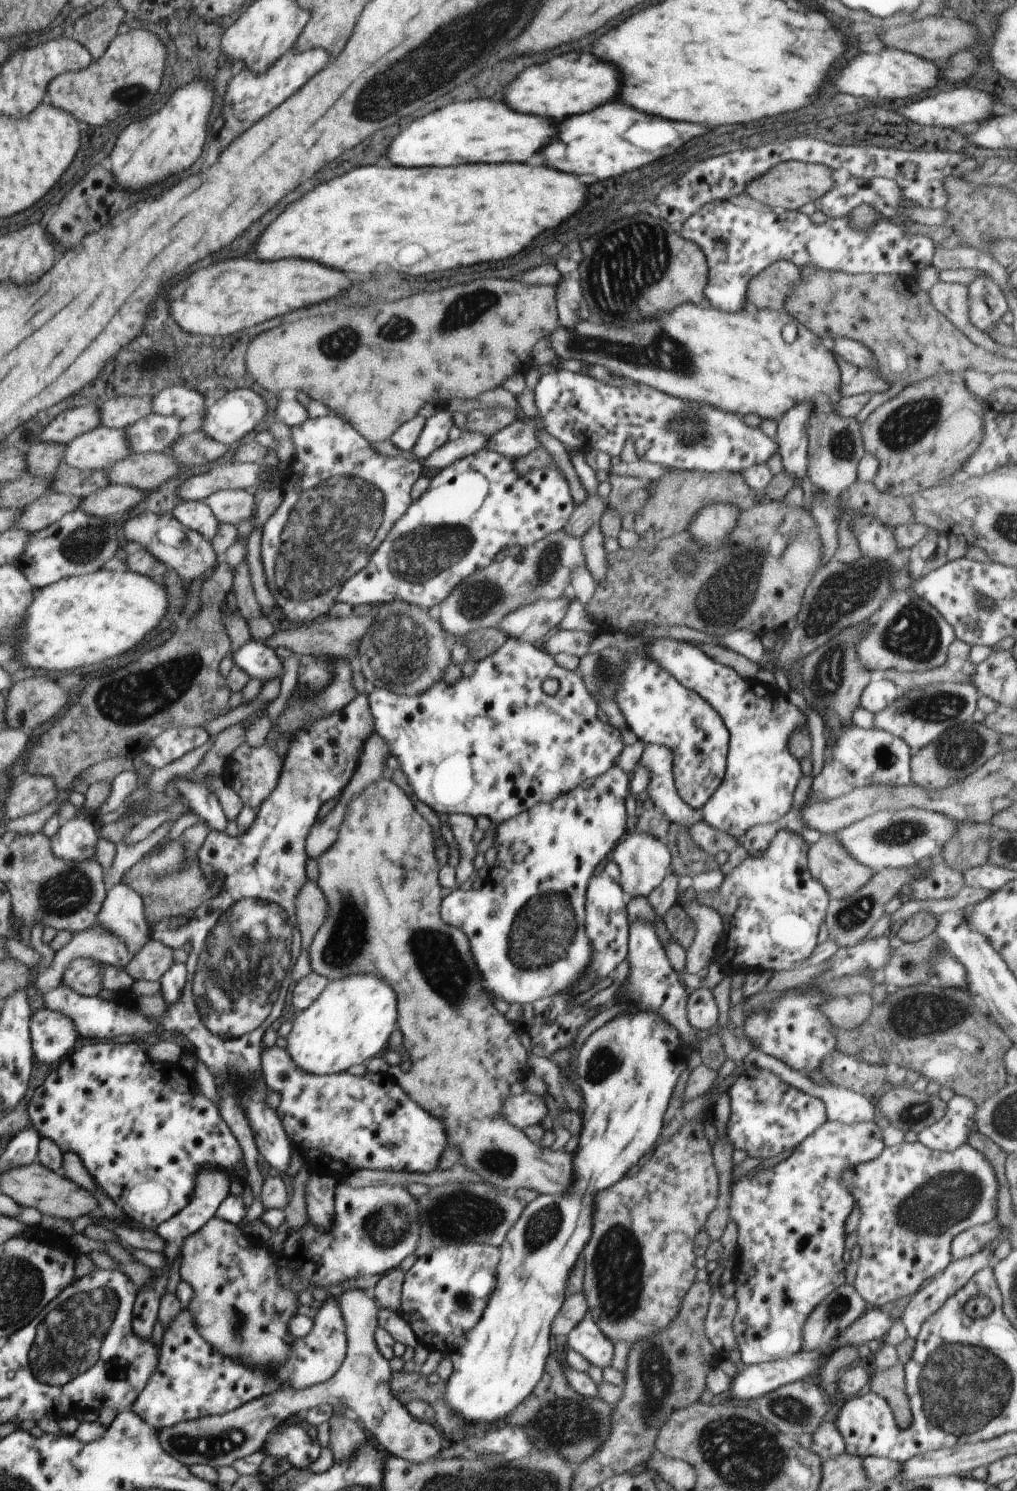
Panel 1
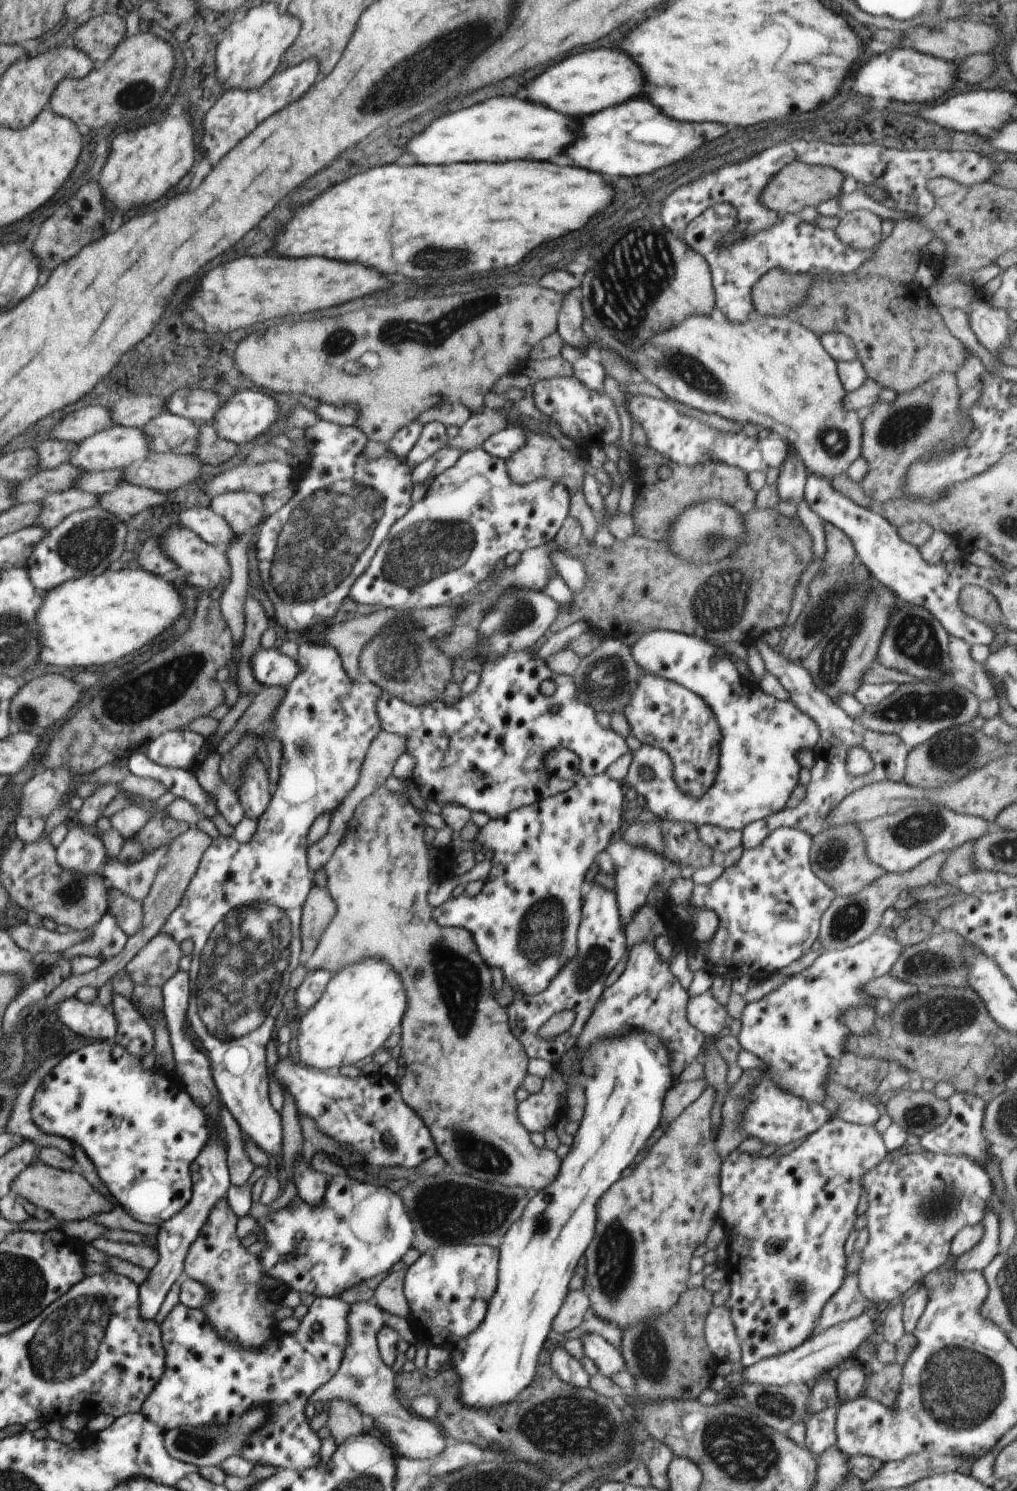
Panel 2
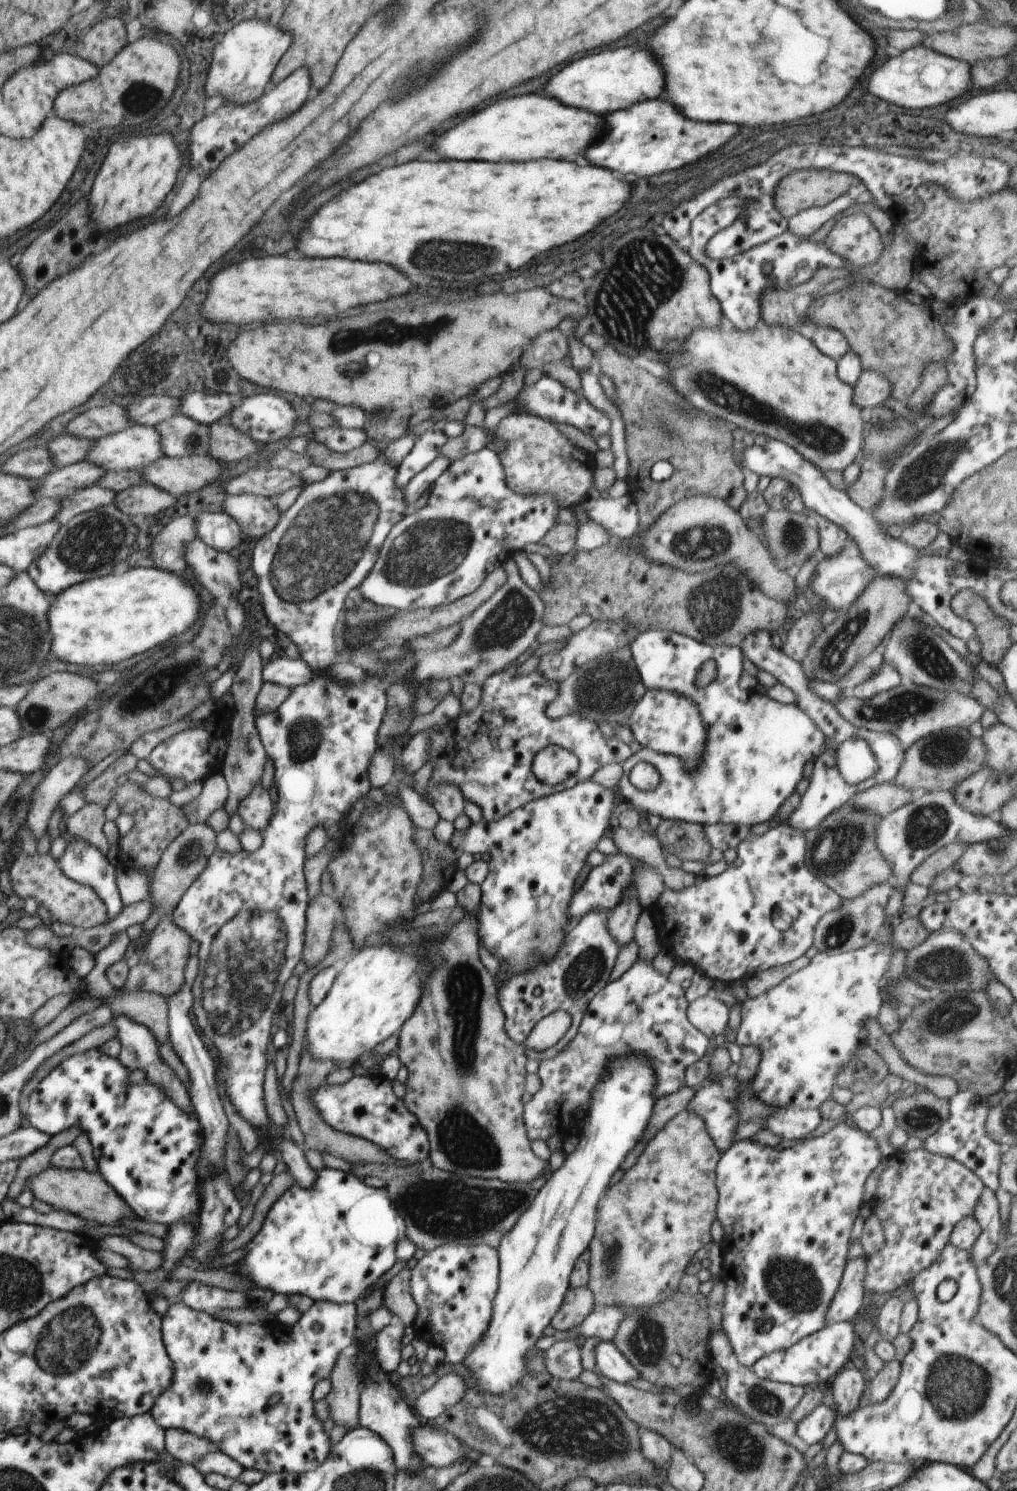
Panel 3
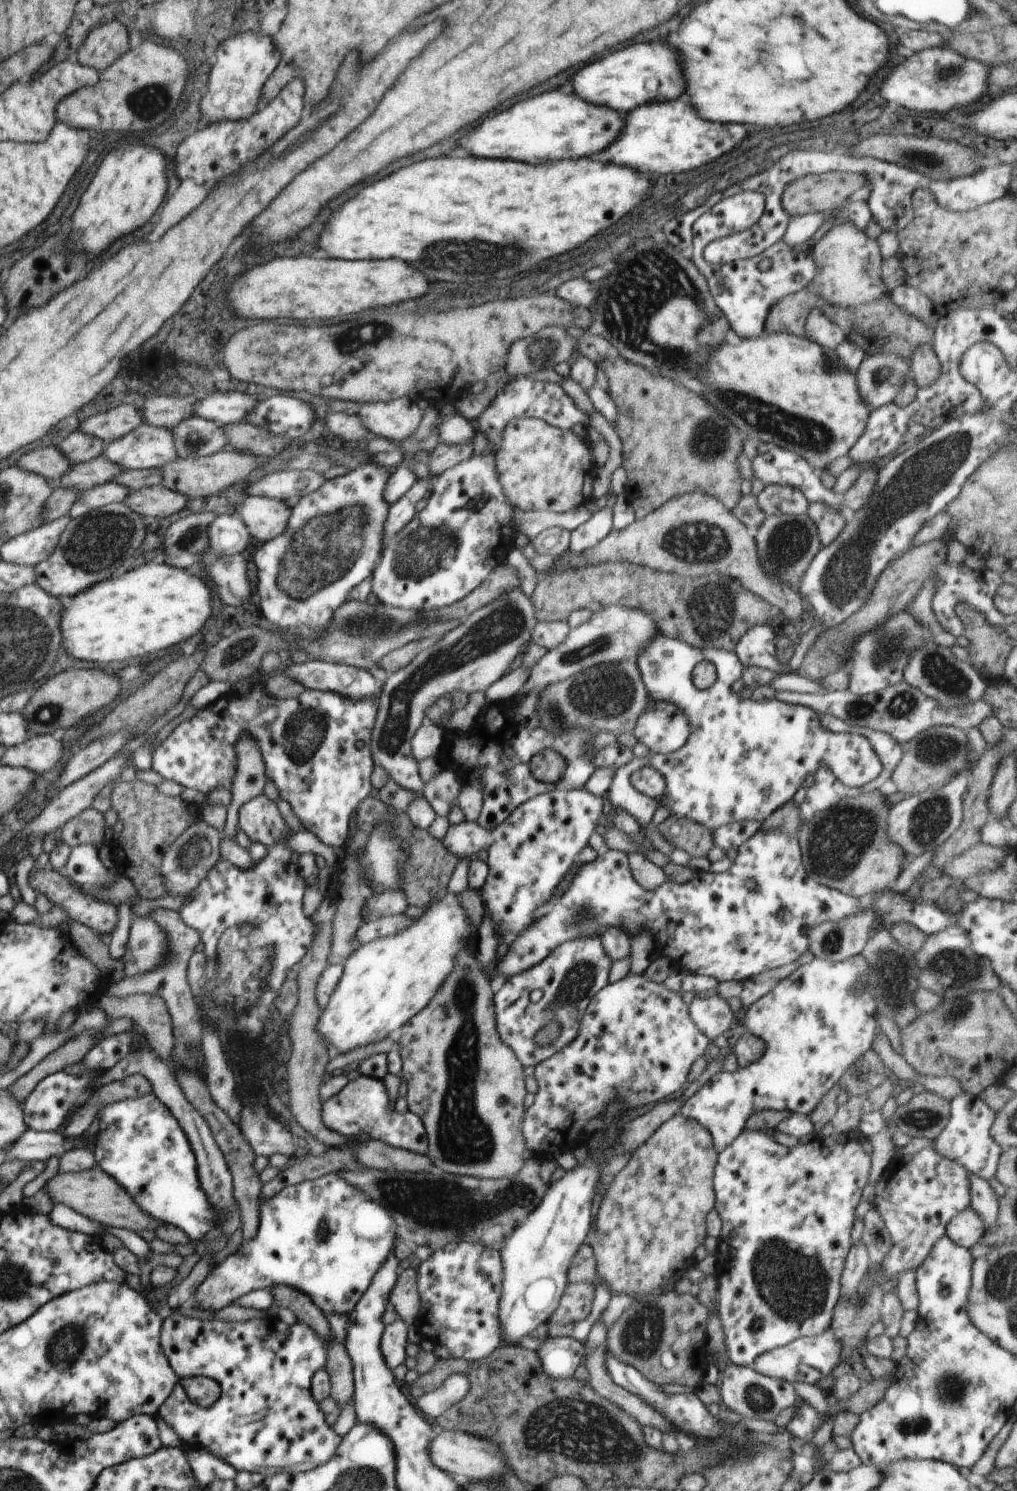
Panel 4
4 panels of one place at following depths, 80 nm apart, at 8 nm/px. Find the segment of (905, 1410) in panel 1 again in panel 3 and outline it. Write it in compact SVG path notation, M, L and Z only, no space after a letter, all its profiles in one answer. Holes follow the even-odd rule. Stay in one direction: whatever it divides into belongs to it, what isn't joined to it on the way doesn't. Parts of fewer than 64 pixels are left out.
M898 1360L886 1362L884 1369L878 1372L874 1378L870 1378L868 1386L865 1386L864 1393L859 1401L859 1407L866 1407L868 1404L882 1403L888 1399L894 1386L899 1382L901 1376L901 1364Z

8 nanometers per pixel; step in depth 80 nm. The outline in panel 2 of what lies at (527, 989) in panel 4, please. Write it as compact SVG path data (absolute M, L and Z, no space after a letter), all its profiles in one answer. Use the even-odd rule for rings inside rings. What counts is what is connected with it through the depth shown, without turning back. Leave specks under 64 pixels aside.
M592 883L591 889L584 894L582 920L578 926L578 952L572 960L562 966L562 970L554 976L554 982L548 984L548 988L542 994L526 996L516 992L514 1002L507 1006L507 1016L510 1030L522 1044L527 1056L546 1060L558 1064L562 1057L575 1046L578 1036L584 1030L584 1024L590 1020L596 1002L600 1000L607 978L616 965L624 958L627 952L625 929L620 920L620 908L618 908L618 896L616 890L606 890L606 886ZM562 1010L572 1010L575 1020L572 1026L556 1036L554 1040L544 1040L538 1036L540 1026L550 1020L554 1014Z

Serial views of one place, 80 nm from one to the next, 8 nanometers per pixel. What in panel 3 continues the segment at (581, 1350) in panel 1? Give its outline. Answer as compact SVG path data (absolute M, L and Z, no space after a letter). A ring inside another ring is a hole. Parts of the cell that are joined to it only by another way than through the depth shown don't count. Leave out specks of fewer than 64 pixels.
M610 1341L601 1342L595 1350L596 1371L610 1380L620 1383L632 1382L638 1378L638 1370L622 1355Z

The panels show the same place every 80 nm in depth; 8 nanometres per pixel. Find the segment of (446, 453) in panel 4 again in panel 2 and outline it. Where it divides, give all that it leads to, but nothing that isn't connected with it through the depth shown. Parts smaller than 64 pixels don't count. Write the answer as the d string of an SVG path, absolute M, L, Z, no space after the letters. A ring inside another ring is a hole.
M484 410L480 414L472 415L457 436L450 440L448 446L456 446L464 452L481 448L490 436L506 428L507 420L506 415L498 415L493 410Z

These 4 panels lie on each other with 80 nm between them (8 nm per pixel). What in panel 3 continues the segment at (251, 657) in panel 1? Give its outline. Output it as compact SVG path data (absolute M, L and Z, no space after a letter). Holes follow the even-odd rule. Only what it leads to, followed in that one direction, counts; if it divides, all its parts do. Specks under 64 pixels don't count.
M278 658L278 660L264 661L262 679L265 682L277 683L288 688L303 686L313 680L315 672L311 666L302 658L289 659Z

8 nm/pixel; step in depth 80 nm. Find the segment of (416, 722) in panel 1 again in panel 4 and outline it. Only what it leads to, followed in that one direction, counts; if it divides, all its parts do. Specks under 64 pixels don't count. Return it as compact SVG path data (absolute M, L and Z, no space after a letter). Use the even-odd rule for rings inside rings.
M532 690L524 696L514 694L503 702L487 704L468 732L454 733L442 742L440 760L445 769L452 771L458 778L480 770L484 802L477 822L486 830L494 830L518 806L540 794L554 792L554 790L568 791L585 786L599 767L618 769L635 758L632 749L617 743L608 745L597 752L594 750L591 759L587 749L595 735L582 728L566 728L566 732L560 732L560 734L548 732L546 728L542 728L542 722L536 716L538 700L540 700L540 691ZM546 748L558 752L566 760L566 772L554 784L536 780L530 768L532 758Z

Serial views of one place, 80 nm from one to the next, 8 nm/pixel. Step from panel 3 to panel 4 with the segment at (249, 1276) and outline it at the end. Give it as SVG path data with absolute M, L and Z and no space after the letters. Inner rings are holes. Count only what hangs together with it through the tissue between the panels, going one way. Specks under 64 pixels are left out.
M330 1172L330 1174L324 1174L324 1176L320 1176L320 1178L316 1178L315 1180L308 1180L301 1184L288 1186L282 1192L278 1192L276 1196L259 1202L259 1226L256 1236L252 1240L248 1240L248 1242L243 1240L234 1254L228 1256L221 1264L216 1265L215 1269L212 1268L207 1278L200 1284L195 1295L191 1298L191 1305L195 1303L198 1309L218 1312L233 1304L234 1300L238 1300L240 1296L244 1296L248 1292L259 1289L271 1291L276 1286L290 1286L290 1288L306 1294L323 1314L330 1314L330 1312L334 1312L335 1314L350 1314L364 1295L364 1292L368 1289L368 1286L372 1284L372 1278L378 1272L378 1268L386 1262L386 1258L390 1258L390 1252L394 1251L397 1241L400 1241L398 1236L396 1236L396 1230L394 1230L395 1223L396 1221L390 1216L390 1213L384 1206L380 1206L378 1202L370 1200L368 1194L358 1192L358 1188L354 1184L348 1184L340 1176L340 1172ZM322 1221L327 1224L327 1228L323 1234L320 1232L320 1223Z

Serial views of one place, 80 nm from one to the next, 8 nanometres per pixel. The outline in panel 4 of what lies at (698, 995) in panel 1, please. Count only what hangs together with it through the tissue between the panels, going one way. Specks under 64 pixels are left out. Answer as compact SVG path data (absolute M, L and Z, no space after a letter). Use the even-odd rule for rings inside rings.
M719 995L695 998L689 1005L688 1012L698 1030L710 1041L724 1034L735 1018L728 1002Z

